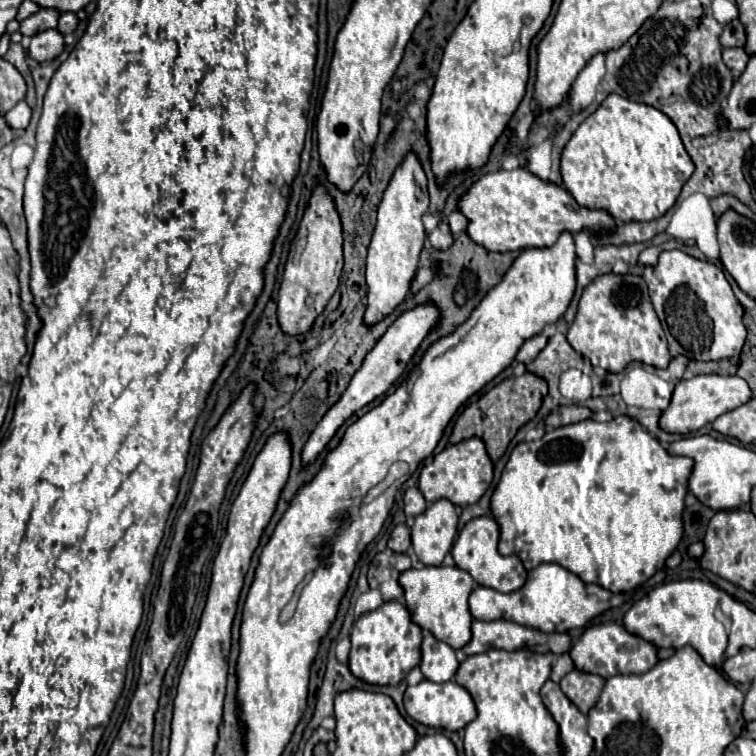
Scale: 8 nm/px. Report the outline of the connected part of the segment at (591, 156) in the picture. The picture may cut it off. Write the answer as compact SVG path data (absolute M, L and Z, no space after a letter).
M610 94L564 146L560 172L564 188L580 206L608 210L622 222L648 222L674 206L684 182L694 172L694 164L666 114Z

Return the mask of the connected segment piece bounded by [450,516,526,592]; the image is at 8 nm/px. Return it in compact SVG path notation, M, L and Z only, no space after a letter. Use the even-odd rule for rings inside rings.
M482 516L470 520L454 540L454 546L450 550L454 562L458 568L470 572L470 576L480 584L494 588L498 592L514 592L520 588L526 580L526 568L518 556L500 556L496 552L496 538L500 536L498 524L494 522L492 516Z

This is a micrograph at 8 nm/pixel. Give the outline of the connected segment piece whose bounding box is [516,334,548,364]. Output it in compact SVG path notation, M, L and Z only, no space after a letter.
M538 334L538 336L530 338L530 340L520 348L520 352L518 352L516 360L518 360L518 362L522 362L522 364L530 364L530 362L538 356L538 352L544 348L546 340L548 340L548 338L546 338L544 334Z

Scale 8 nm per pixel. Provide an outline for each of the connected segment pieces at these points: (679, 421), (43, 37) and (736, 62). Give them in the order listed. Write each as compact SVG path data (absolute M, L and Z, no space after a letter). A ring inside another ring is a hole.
M694 376L690 380L680 380L674 386L670 406L660 416L660 428L668 434L688 434L700 430L704 424L716 420L720 414L726 414L752 398L748 384L738 376Z
M44 30L32 36L28 54L36 62L46 62L46 60L54 60L62 50L64 50L64 36L58 30Z
M728 48L728 50L722 52L722 58L724 58L724 64L726 64L728 68L738 70L738 72L742 72L742 70L746 68L748 60L750 60L748 54L744 52L744 48Z

